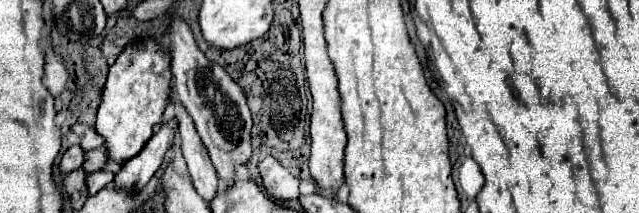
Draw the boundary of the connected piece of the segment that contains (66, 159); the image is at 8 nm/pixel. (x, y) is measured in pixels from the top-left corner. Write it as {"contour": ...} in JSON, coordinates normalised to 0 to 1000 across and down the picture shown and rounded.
{"contour":[[[111,685],[99,742],[95,742],[95,798],[105,817],[105,808],[114,808],[121,789],[130,779],[130,751],[133,751],[133,704],[127,685]]]}

